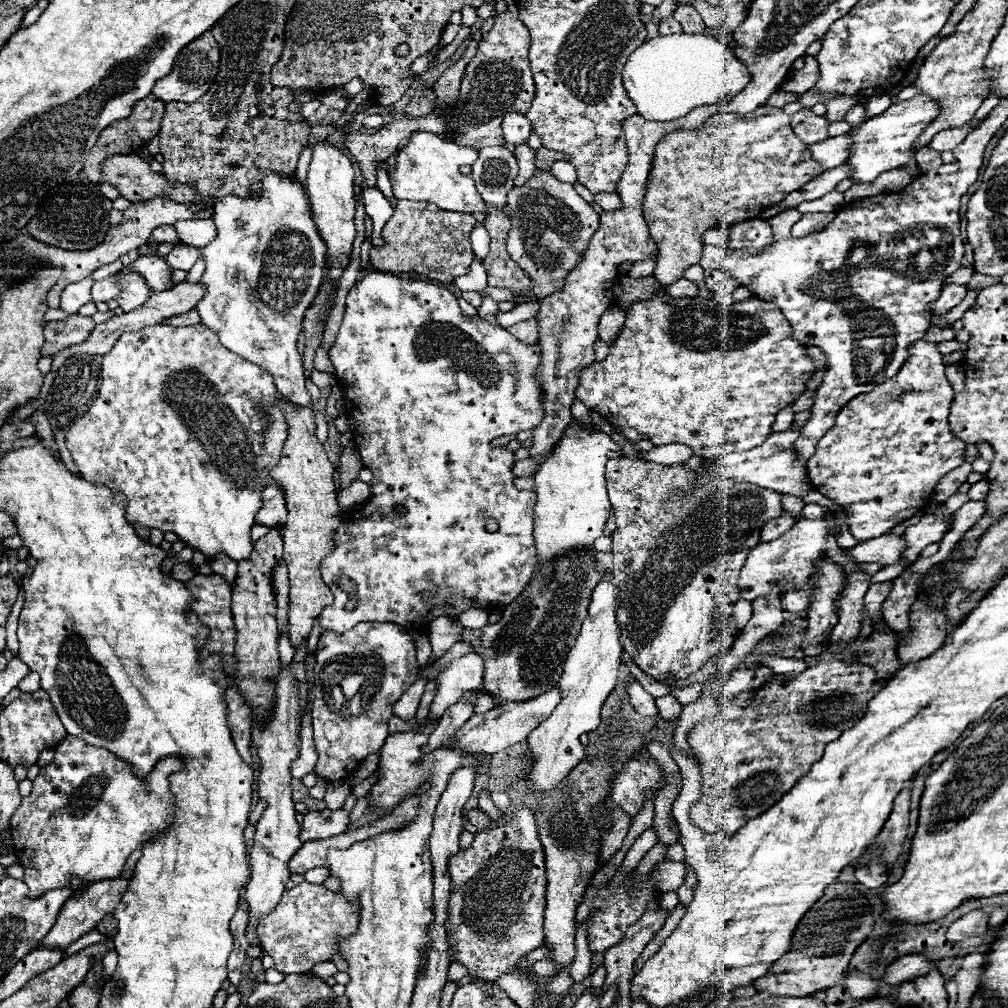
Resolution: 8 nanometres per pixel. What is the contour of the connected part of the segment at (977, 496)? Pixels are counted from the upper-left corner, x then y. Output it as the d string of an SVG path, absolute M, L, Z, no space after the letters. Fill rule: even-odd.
M981 480L981 482L977 482L977 484L971 486L969 498L971 500L985 500L987 498L987 492L989 492L989 482L987 480Z

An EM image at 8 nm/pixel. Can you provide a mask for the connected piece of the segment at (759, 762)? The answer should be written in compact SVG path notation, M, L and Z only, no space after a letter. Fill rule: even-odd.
M817 660L809 670L791 680L775 678L765 684L753 698L751 706L743 710L741 720L725 722L723 716L701 720L687 736L693 752L703 758L703 796L691 808L691 822L705 832L723 832L733 836L743 828L743 824L747 824L747 820L767 812L811 770L811 764L823 756L823 750L831 740L839 738L843 730L853 728L859 718L863 718L871 696L875 696L873 686L875 670L871 666L859 662L845 664L839 660Z

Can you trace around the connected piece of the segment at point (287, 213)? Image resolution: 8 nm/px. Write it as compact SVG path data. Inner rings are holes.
M269 174L265 180L263 180L263 194L261 196L247 196L247 198L237 198L237 196L225 196L225 198L219 198L215 202L215 214L213 214L213 220L215 220L215 226L217 226L217 238L213 242L209 242L205 248L203 248L203 258L205 258L205 274L201 278L201 284L205 284L205 296L203 300L197 304L197 310L199 310L199 316L201 316L201 322L205 326L209 326L211 330L217 332L221 344L225 348L229 348L231 352L255 362L257 366L261 368L267 368L267 372L275 378L275 386L281 394L283 400L299 406L299 408L311 408L313 400L311 400L311 394L307 392L305 388L305 378L303 378L303 364L301 364L301 354L297 350L297 336L301 332L301 320L307 312L307 308L311 306L311 302L315 300L317 292L319 292L319 286L327 274L327 264L325 264L325 242L321 240L321 236L317 234L317 228L313 224L313 218L311 218L311 208L309 208L309 198L305 194L305 188L301 186L301 182L295 180L295 176L289 176L289 178L283 178L279 174Z

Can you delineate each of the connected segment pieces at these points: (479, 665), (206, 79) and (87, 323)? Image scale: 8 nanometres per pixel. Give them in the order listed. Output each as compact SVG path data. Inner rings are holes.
M467 654L453 662L449 662L435 678L437 682L437 694L431 702L429 716L435 716L437 720L443 716L443 712L453 706L463 690L477 690L483 684L483 658L479 654Z
M205 32L199 40L193 40L181 50L181 54L175 60L173 72L155 84L153 94L163 102L171 102L171 100L179 100L187 104L195 102L199 96L203 96L209 90L209 86L217 76L217 70L219 70L219 44L211 32Z
M71 314L67 320L49 322L45 326L43 356L53 356L63 348L69 348L73 344L87 340L87 334L91 334L93 328L95 328L93 318L87 318L81 314Z

